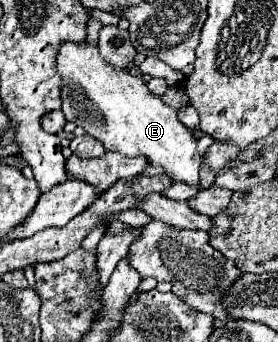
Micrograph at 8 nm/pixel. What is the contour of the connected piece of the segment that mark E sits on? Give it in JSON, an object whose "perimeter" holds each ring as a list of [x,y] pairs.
{"perimeter":[[[62,43],[56,57],[56,69],[60,73],[60,97],[66,121],[82,127],[90,137],[98,139],[106,151],[118,151],[126,157],[144,155],[152,167],[162,167],[174,181],[182,181],[200,187],[200,155],[196,151],[196,139],[178,117],[176,109],[154,97],[142,77],[130,75],[128,69],[118,69],[106,63],[96,45]]]}

